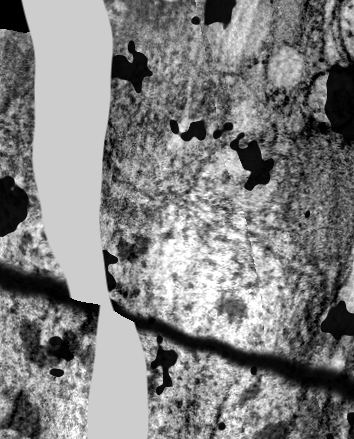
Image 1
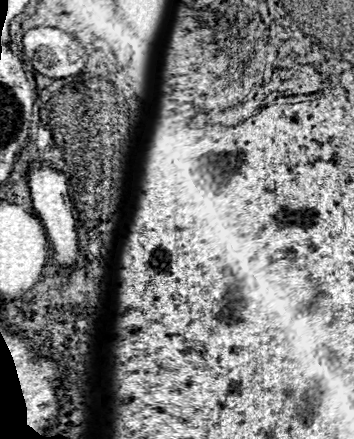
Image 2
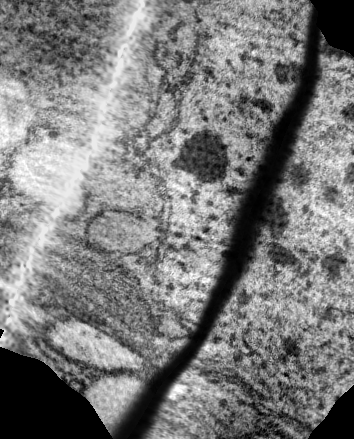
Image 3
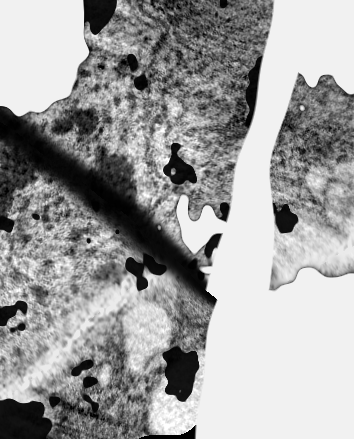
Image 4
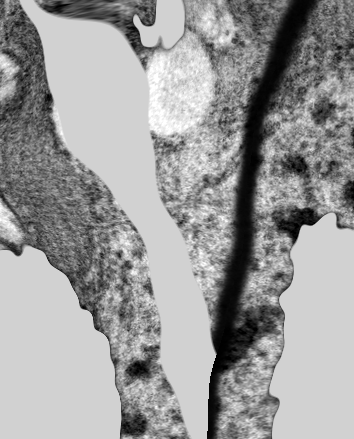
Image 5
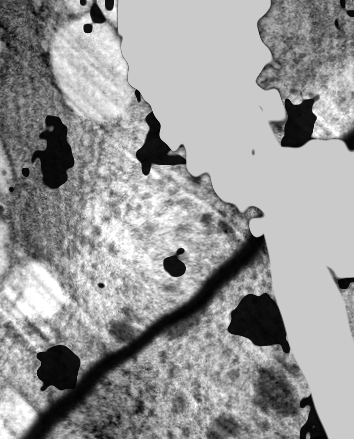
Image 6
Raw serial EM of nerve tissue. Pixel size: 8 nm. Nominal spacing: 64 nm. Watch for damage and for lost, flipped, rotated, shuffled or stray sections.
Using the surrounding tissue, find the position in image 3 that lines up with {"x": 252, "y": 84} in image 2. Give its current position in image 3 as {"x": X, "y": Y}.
{"x": 142, "y": 82}

